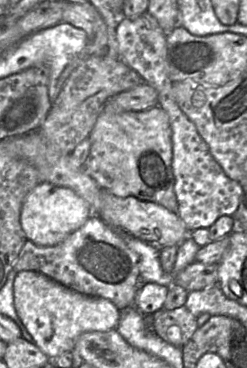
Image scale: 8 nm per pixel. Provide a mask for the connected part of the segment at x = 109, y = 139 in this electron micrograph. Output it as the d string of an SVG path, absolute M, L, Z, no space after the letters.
M159 105L143 111L109 112L102 109L88 136L91 147L82 169L103 190L116 197L133 196L177 213L171 135L169 117Z

